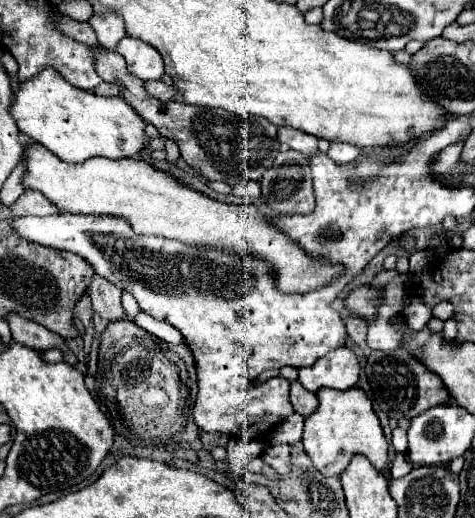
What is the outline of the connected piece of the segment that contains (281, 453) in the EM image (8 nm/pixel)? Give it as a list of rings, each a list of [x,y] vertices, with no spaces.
[[[271,444],[263,450],[261,460],[265,460],[277,474],[287,474],[291,470],[289,462],[289,446],[285,444]]]

